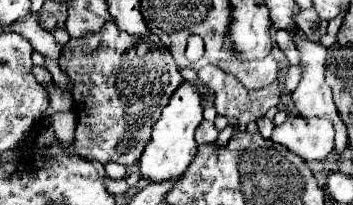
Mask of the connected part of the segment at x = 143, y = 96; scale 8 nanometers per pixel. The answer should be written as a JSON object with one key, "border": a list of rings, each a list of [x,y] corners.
{"border":[[[108,19],[100,31],[88,33],[78,39],[70,39],[64,45],[64,55],[60,63],[62,71],[68,73],[68,77],[74,81],[74,113],[78,115],[78,127],[76,127],[76,153],[80,157],[88,157],[90,161],[116,161],[120,165],[132,165],[140,159],[142,147],[146,145],[146,139],[150,137],[150,127],[154,119],[158,119],[162,107],[168,103],[172,93],[184,83],[180,69],[176,67],[172,53],[168,47],[158,41],[158,45],[148,45],[148,37],[142,35],[130,35],[122,29],[118,29],[114,19]]]}

